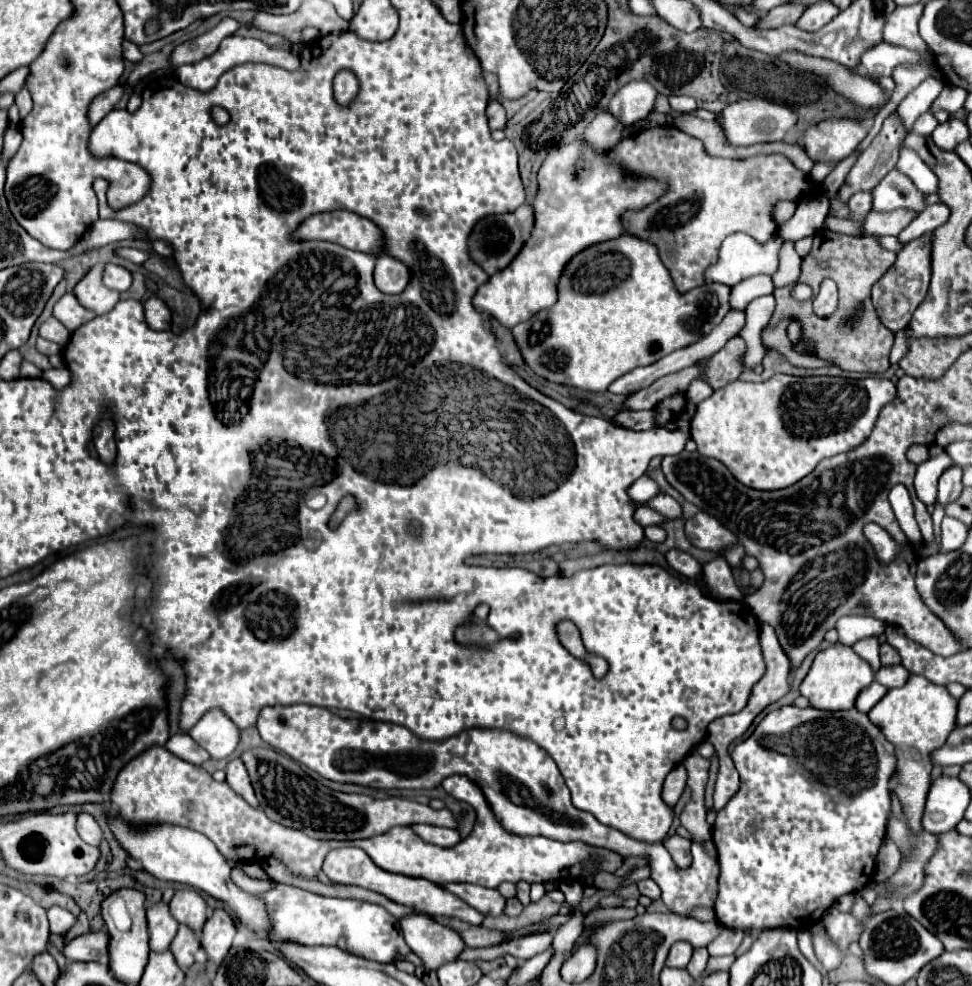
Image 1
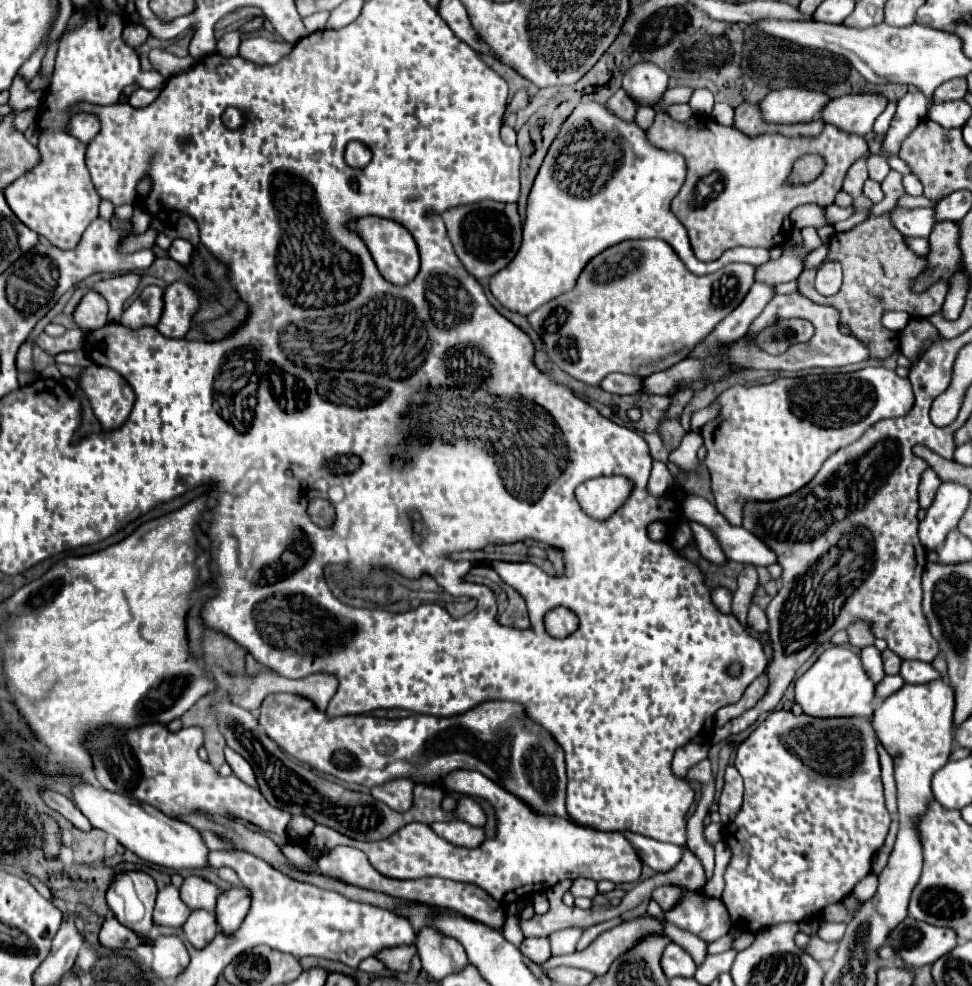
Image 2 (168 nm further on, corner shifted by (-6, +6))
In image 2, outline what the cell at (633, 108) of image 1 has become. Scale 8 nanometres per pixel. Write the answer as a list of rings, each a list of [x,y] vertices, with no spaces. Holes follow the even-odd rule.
[[[643,62],[635,64],[635,68],[625,74],[623,90],[635,100],[635,104],[653,106],[667,90],[667,82],[669,76],[659,66]]]

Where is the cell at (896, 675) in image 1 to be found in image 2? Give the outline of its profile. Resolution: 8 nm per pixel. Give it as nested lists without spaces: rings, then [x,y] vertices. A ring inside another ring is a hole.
[[[903,660],[899,674],[903,676],[905,682],[911,682],[911,684],[923,684],[923,682],[941,678],[939,672],[929,662],[919,662],[919,660]]]

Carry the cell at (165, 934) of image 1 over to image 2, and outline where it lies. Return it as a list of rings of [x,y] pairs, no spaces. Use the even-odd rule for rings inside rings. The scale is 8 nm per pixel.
[[[173,884],[159,890],[155,912],[153,912],[153,922],[157,926],[181,928],[189,918],[189,914],[191,914],[191,908],[183,904],[183,900],[179,898],[179,890]]]

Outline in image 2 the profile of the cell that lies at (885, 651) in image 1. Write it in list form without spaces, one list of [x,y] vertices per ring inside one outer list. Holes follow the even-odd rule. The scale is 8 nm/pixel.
[[[887,648],[887,650],[883,650],[883,666],[885,666],[885,674],[899,674],[901,658],[895,656],[895,652],[891,652]]]

